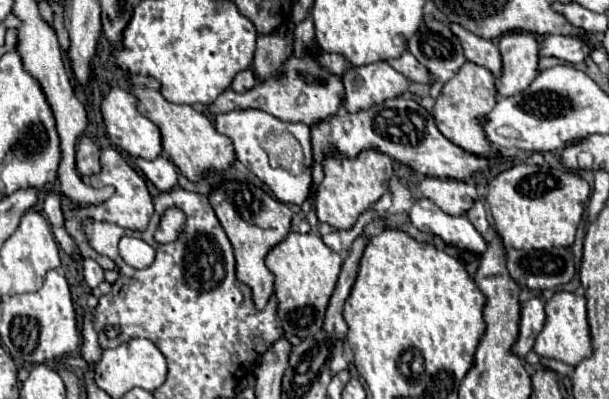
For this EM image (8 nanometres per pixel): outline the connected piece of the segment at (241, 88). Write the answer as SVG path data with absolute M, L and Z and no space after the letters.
M248 68L248 70L242 70L236 74L236 78L232 80L230 84L230 90L238 92L238 94L244 94L246 90L250 90L252 86L256 84L256 78L254 78L254 72Z

